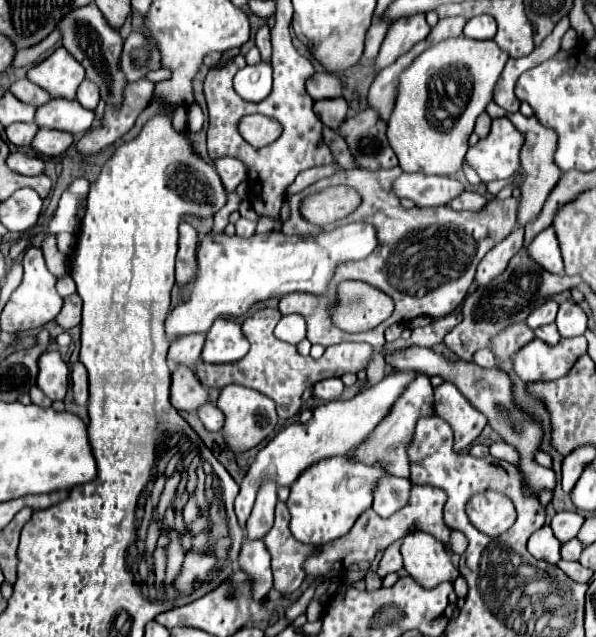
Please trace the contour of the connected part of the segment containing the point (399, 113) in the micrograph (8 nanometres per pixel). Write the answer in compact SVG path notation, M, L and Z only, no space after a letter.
M455 36L427 48L407 66L407 70L401 72L395 108L387 124L387 138L399 158L399 166L403 168L403 172L421 170L425 174L451 176L461 170L465 152L469 148L469 136L475 128L475 120L493 100L493 88L503 72L507 58L509 56L503 54L493 40L471 40L465 36Z

